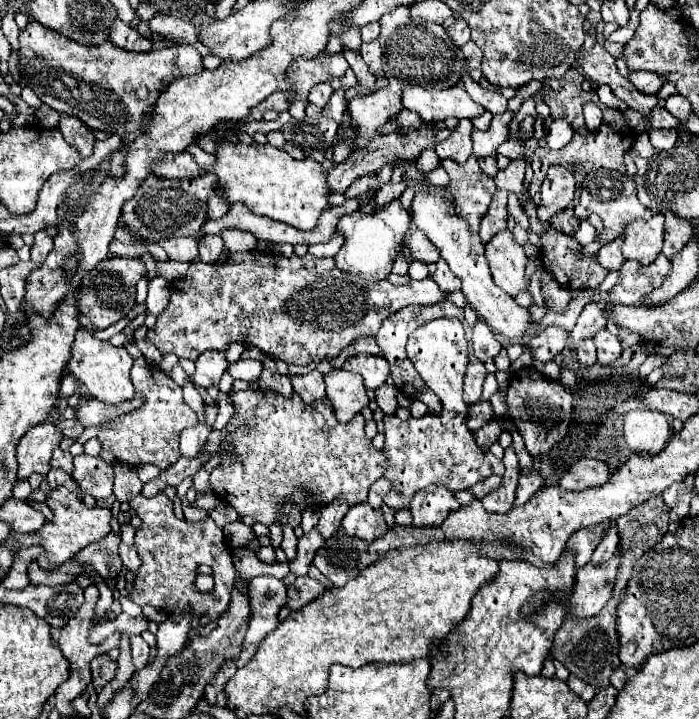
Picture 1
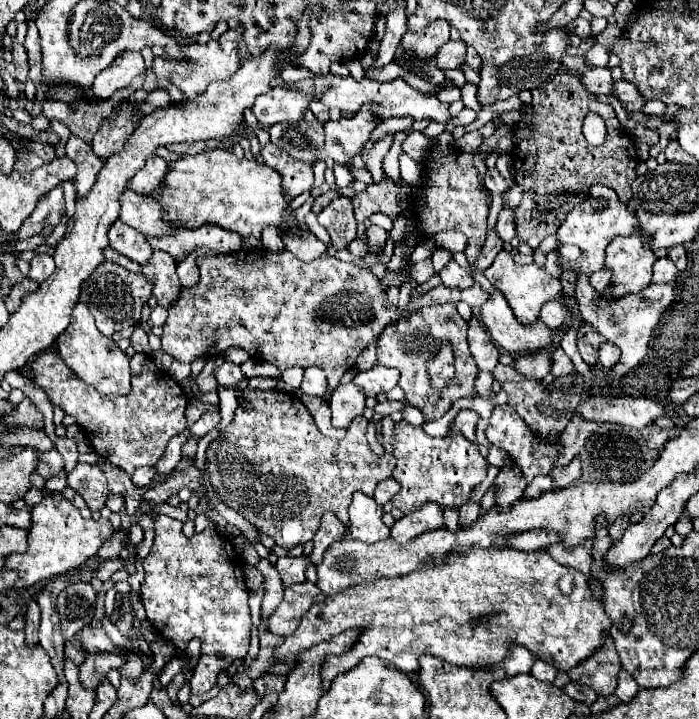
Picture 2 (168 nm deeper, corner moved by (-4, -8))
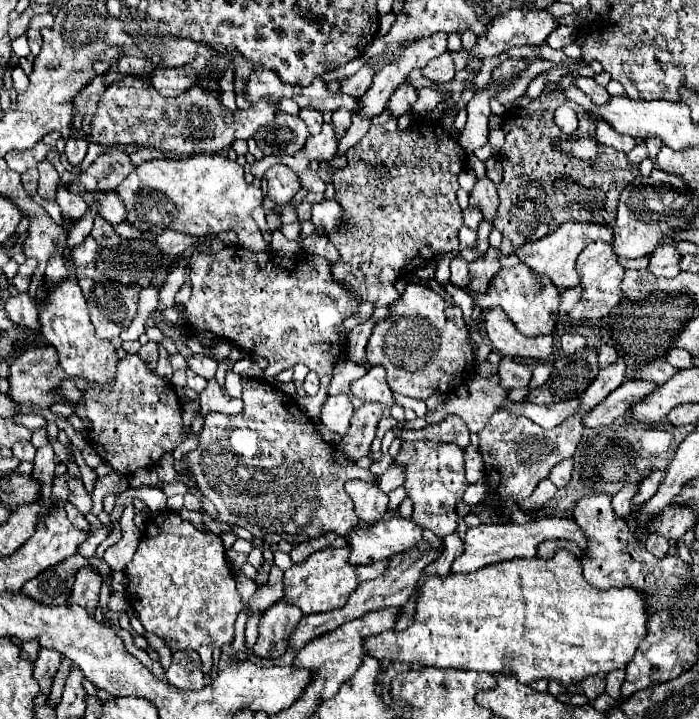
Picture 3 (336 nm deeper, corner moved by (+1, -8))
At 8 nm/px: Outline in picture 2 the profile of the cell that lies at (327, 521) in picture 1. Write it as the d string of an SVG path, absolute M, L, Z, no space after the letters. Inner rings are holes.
M325 513L321 517L321 525L317 535L313 537L313 553L311 553L311 563L319 565L323 553L337 541L345 537L345 525L337 519L335 513Z

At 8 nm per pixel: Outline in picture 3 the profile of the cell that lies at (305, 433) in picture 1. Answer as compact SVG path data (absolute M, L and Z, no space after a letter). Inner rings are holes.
M244 377L242 387L242 413L210 413L204 419L202 433L198 435L198 447L186 455L186 465L192 471L198 489L218 509L218 521L244 527L268 545L280 541L298 545L328 531L346 537L358 525L358 517L354 513L352 499L344 491L344 483L348 479L376 479L376 475L358 467L356 461L346 457L336 449L336 445L326 443L298 405L280 389L274 389L274 385L262 379Z

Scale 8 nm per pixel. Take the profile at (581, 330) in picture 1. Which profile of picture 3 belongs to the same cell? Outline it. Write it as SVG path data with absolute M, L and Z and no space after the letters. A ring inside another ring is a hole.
M660 245L650 255L648 268L656 277L676 277L680 273L678 259L680 253L674 245Z

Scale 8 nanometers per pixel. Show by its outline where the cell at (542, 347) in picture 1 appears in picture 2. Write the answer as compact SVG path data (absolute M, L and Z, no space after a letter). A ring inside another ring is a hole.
M551 351L519 355L519 357L515 357L515 369L525 379L539 381L551 373Z

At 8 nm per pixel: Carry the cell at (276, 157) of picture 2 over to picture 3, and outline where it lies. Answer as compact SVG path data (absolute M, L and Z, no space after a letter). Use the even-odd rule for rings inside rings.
M274 165L266 171L268 179L268 197L276 205L288 205L292 197L300 191L300 177L286 165Z

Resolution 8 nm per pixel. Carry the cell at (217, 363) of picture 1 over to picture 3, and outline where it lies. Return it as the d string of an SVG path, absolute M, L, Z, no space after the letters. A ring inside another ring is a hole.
M188 369L186 371L186 375L188 375L188 381L186 381L186 385L190 387L190 389L194 389L196 393L202 393L204 389L206 389L206 379L204 377L200 377L200 375L196 375L192 369Z

